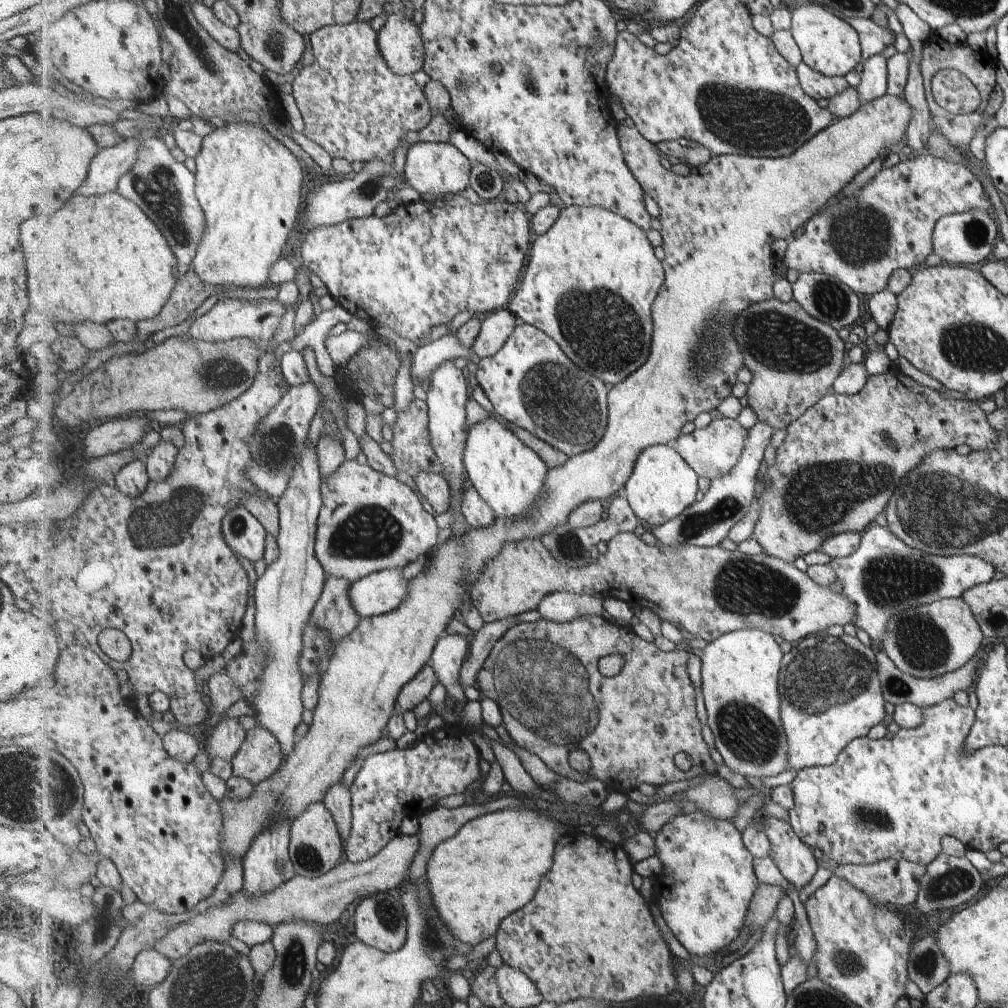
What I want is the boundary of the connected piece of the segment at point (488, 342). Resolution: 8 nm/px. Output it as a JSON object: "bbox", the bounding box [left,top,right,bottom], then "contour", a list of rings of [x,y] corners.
{"bbox":[474,310,517,359],"contour":[[[507,310],[494,311],[482,324],[481,332],[475,344],[474,353],[481,359],[495,356],[517,327],[517,318]]]}

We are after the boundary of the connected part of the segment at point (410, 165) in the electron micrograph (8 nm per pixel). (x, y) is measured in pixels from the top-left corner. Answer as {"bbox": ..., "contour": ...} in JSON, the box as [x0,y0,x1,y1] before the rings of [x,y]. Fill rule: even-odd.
{"bbox":[405,141,473,197],"contour":[[[434,141],[418,142],[408,149],[405,166],[405,185],[411,186],[420,194],[433,194],[437,197],[444,194],[463,192],[471,185],[473,163],[455,144],[437,143]]]}

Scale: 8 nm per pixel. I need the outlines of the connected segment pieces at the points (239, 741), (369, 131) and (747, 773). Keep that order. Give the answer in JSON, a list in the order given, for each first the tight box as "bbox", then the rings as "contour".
[{"bbox":[204,717,248,762],"contour":[[[223,717],[217,723],[206,747],[204,747],[210,760],[225,758],[232,762],[239,753],[241,746],[247,740],[248,731],[239,724],[238,719]]]},{"bbox":[292,19,435,163],"contour":[[[356,19],[352,21],[351,24],[325,26],[323,29],[316,31],[310,36],[308,47],[313,51],[314,60],[309,66],[300,67],[296,72],[294,81],[292,82],[294,88],[292,94],[306,122],[303,135],[322,147],[331,158],[345,159],[349,163],[357,161],[364,163],[367,160],[373,160],[373,158],[385,158],[385,160],[389,160],[389,163],[391,163],[393,152],[398,148],[402,139],[405,138],[409,132],[423,130],[431,124],[435,114],[433,113],[431,104],[429,104],[429,100],[427,100],[427,96],[424,94],[424,88],[415,82],[413,75],[395,74],[395,72],[389,68],[380,50],[379,34],[377,30],[373,28],[373,24],[371,24],[370,21]]]},{"bbox":[702,629,789,777],"contour":[[[741,629],[709,643],[702,652],[702,693],[708,714],[708,726],[714,734],[716,750],[726,766],[744,777],[777,776],[789,768],[789,742],[783,728],[782,670],[784,654],[770,633],[759,629]]]}]

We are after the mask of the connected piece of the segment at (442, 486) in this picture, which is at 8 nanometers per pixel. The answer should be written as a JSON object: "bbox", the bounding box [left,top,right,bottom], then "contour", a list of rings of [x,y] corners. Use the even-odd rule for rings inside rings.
{"bbox":[416,473,452,514],"contour":[[[421,473],[416,479],[416,486],[423,499],[433,508],[435,514],[443,514],[452,506],[450,484],[442,474]]]}

